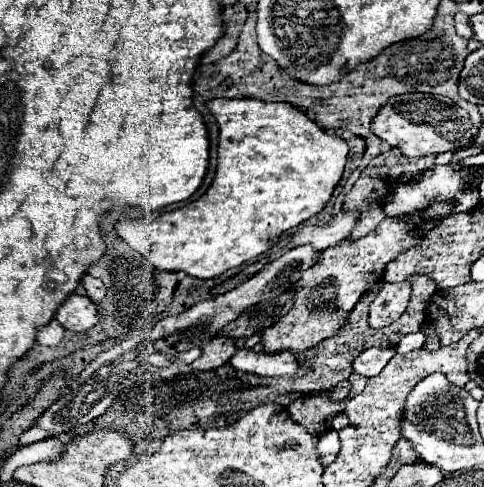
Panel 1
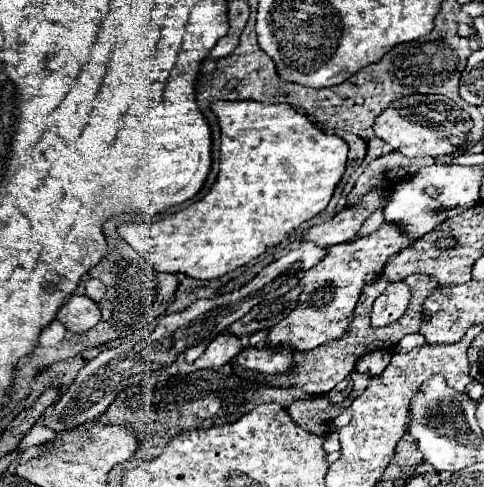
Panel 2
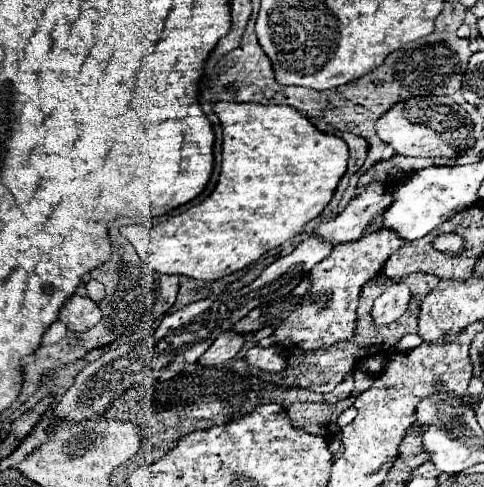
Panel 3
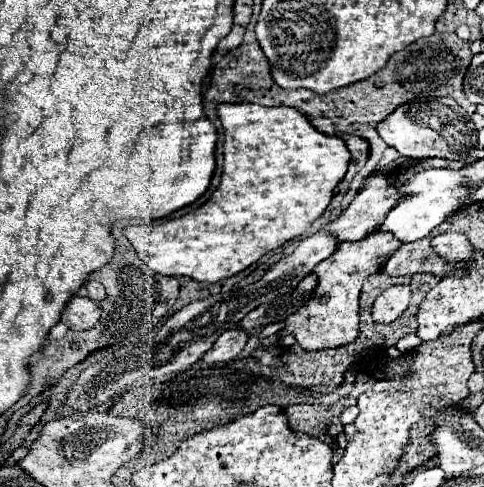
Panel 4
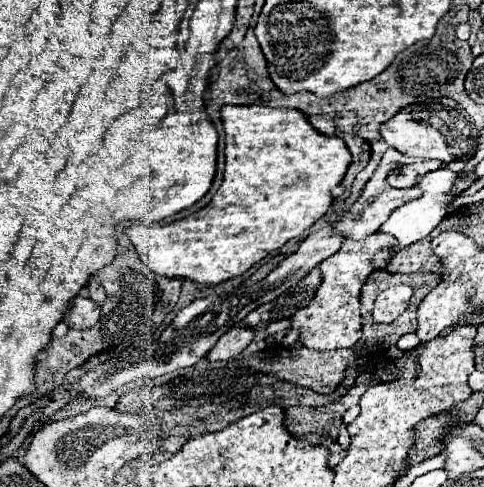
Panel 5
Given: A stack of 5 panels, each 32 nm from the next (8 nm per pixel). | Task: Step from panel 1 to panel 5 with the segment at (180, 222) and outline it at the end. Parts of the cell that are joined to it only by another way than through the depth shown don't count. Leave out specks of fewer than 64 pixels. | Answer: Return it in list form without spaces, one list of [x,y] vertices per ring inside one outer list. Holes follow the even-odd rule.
[[[260,104],[220,108],[226,132],[226,168],[224,180],[212,202],[188,214],[182,220],[162,226],[130,226],[126,236],[138,250],[142,262],[166,278],[190,278],[200,284],[218,284],[244,274],[272,250],[282,248],[288,240],[302,236],[332,204],[332,188],[338,186],[348,170],[350,152],[342,138],[324,136],[310,126],[304,114],[294,108],[268,108]]]

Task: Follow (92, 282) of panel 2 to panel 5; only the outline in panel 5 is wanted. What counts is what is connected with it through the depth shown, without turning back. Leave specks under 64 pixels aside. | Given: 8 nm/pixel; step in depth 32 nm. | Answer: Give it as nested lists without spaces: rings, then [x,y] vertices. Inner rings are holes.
[[[90,280],[88,282],[88,292],[90,292],[90,298],[94,302],[98,302],[98,304],[102,304],[106,300],[106,292],[104,292],[104,288],[96,280]]]

